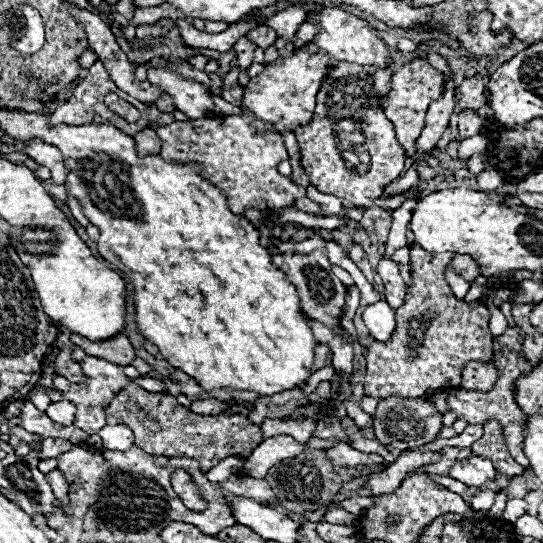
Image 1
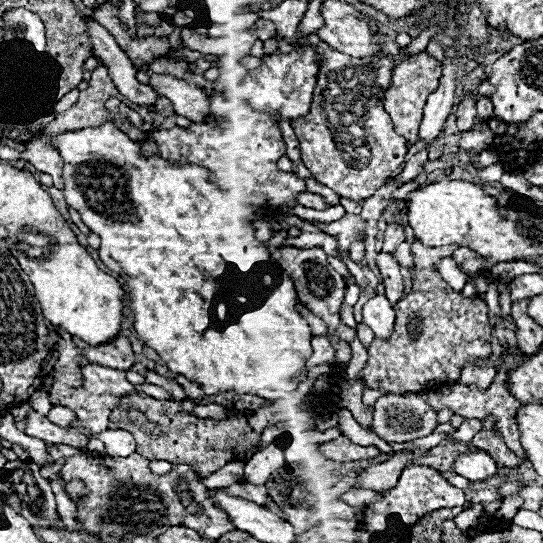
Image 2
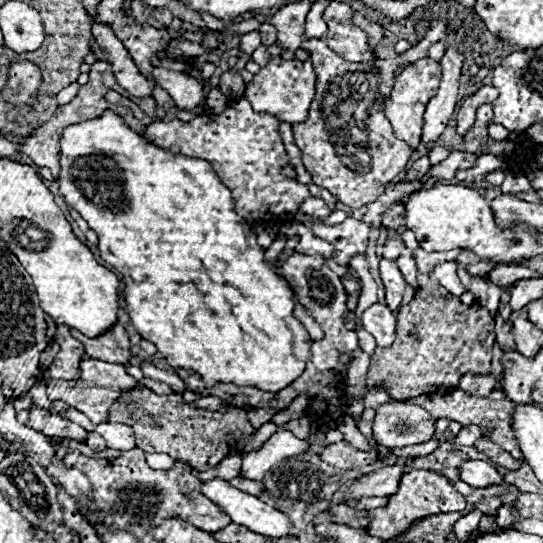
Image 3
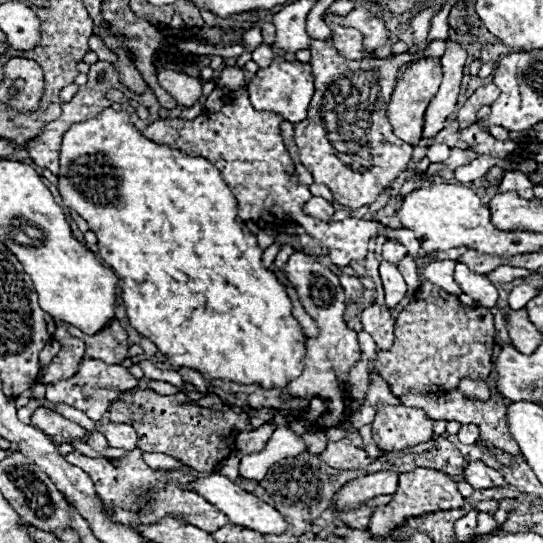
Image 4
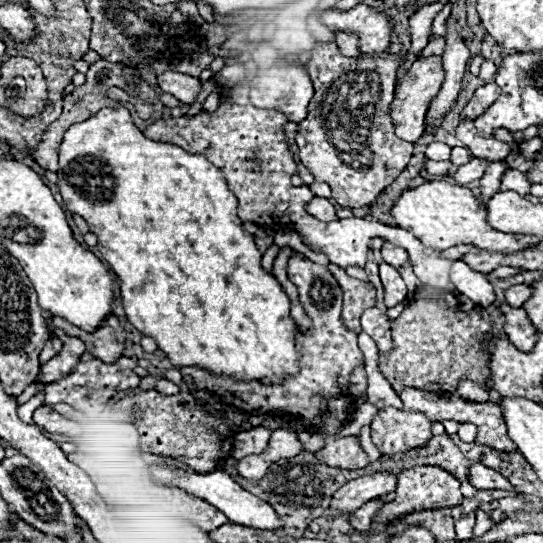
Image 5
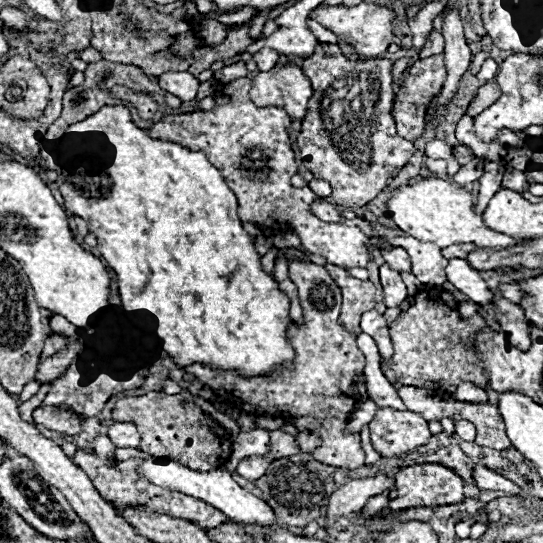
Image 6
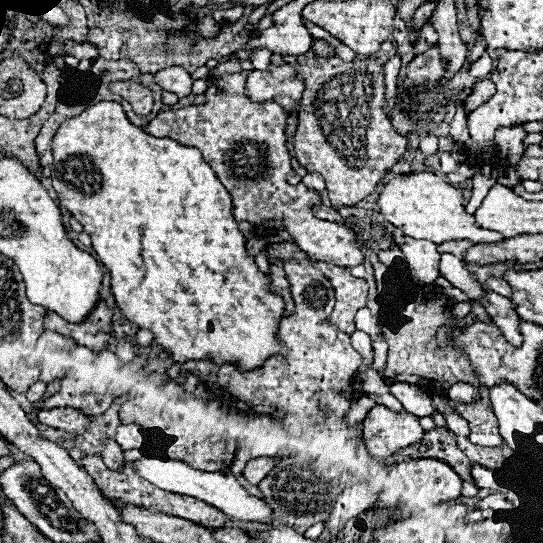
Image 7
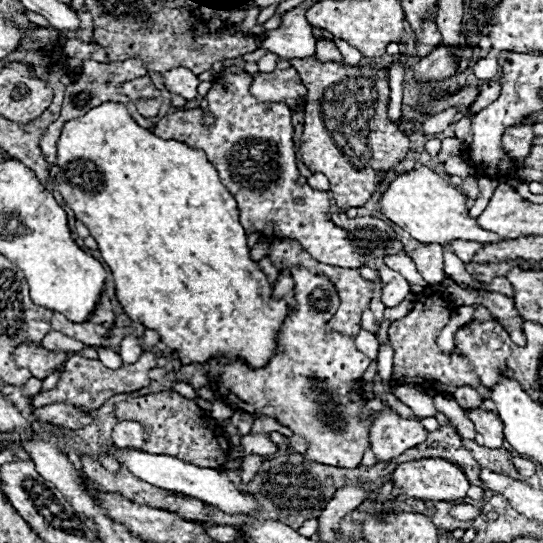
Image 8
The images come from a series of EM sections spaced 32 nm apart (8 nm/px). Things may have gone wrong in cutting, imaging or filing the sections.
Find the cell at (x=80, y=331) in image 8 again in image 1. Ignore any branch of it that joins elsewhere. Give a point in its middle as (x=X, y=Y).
(x=119, y=351)

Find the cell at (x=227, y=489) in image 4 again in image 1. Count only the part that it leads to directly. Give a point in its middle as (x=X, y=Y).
(x=270, y=525)

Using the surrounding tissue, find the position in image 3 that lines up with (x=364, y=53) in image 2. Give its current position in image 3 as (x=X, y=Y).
(x=365, y=59)

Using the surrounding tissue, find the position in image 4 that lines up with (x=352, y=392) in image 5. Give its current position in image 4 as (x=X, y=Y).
(x=352, y=392)

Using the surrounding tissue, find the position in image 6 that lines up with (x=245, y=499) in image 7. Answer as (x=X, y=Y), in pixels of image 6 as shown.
(x=239, y=497)

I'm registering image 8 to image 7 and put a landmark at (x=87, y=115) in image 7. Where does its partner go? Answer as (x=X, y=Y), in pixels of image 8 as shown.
(x=93, y=117)

